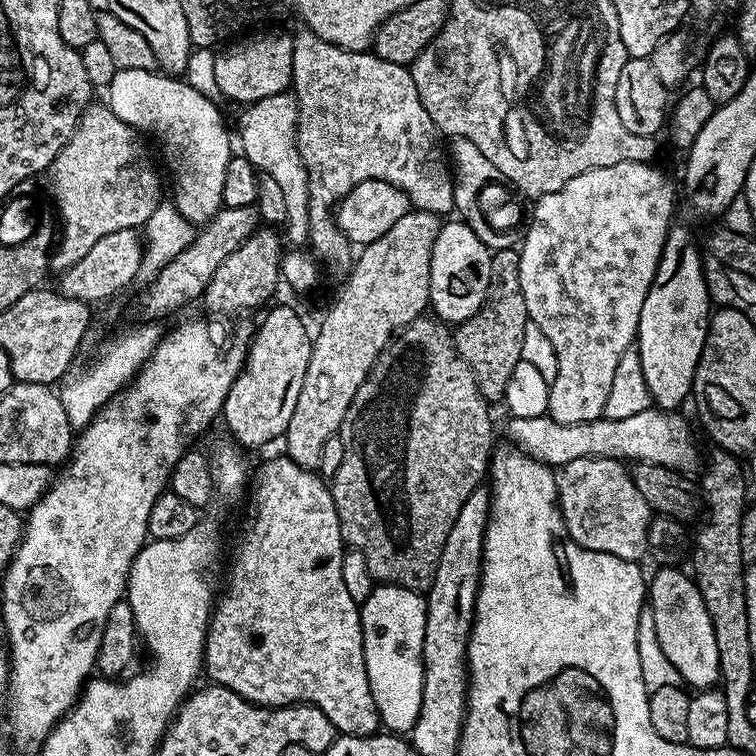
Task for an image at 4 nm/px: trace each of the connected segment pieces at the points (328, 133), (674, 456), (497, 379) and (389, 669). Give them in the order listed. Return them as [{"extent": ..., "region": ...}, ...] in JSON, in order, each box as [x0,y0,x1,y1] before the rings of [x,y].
[{"extent":[291,28,455,274],"region":[[[305,28],[299,29],[299,31],[300,32],[296,32],[293,37],[294,48],[291,87],[294,89],[298,108],[296,126],[297,149],[300,151],[301,160],[304,163],[304,168],[308,175],[309,234],[307,243],[310,245],[310,248],[312,246],[313,249],[311,248],[311,251],[315,253],[321,261],[324,259],[334,271],[344,274],[351,269],[354,263],[354,252],[346,237],[344,237],[340,229],[336,227],[334,219],[334,209],[343,196],[350,194],[350,190],[354,190],[354,186],[358,186],[358,182],[385,180],[394,186],[398,186],[403,192],[410,194],[410,204],[413,209],[421,212],[432,212],[436,216],[444,218],[447,217],[446,214],[448,211],[451,213],[453,209],[455,209],[453,169],[450,167],[450,160],[446,155],[445,145],[440,145],[442,134],[434,126],[430,114],[426,114],[426,106],[422,106],[422,98],[418,98],[418,90],[414,86],[414,78],[412,77],[411,71],[409,71],[405,65],[386,62],[382,58],[375,56],[375,53],[366,50],[362,52],[346,51],[342,47],[334,46],[333,43],[327,43],[324,39],[318,38],[316,34]]]},{"extent":[508,406,696,470],"region":[[[650,406],[642,414],[621,420],[591,420],[585,424],[559,424],[545,414],[538,418],[512,416],[508,424],[508,436],[519,451],[549,466],[563,466],[574,458],[587,456],[611,456],[624,462],[645,460],[658,466],[683,470],[696,464],[696,444],[692,432],[675,411]]]},{"extent":[452,247,529,402],"region":[[[515,247],[492,252],[492,281],[488,287],[488,299],[474,315],[455,325],[452,345],[470,366],[478,382],[478,390],[489,402],[500,402],[504,398],[504,388],[508,385],[514,366],[518,366],[522,354],[522,334],[526,334],[529,324],[526,298],[518,278],[520,253]]]},{"extent":[359,584,427,734],"region":[[[380,584],[359,609],[366,678],[370,678],[381,725],[392,734],[411,733],[422,710],[427,599],[414,590]]]}]

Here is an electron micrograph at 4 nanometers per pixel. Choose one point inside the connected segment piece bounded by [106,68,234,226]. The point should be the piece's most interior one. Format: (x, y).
(192, 134)

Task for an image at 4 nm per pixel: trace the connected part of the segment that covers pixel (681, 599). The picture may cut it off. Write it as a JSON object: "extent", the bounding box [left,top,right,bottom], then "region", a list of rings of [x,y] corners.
{"extent":[646,566,720,690],"region":[[[676,566],[657,567],[647,585],[646,600],[654,614],[654,630],[658,632],[662,654],[674,662],[674,670],[678,670],[681,681],[689,689],[708,690],[715,685],[712,683],[720,680],[718,642],[714,639],[714,626],[699,586],[687,571],[678,569]]]}

